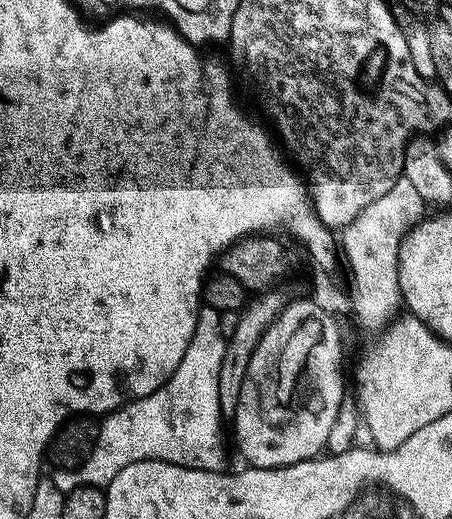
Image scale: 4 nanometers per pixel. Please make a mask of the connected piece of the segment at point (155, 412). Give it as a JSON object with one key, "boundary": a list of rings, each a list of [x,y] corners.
{"boundary":[[[204,306],[201,307],[198,314],[198,322],[194,326],[194,338],[190,338],[190,346],[186,346],[186,354],[182,354],[182,362],[178,362],[178,370],[174,370],[174,374],[170,374],[170,378],[161,386],[153,390],[149,396],[143,396],[137,400],[132,400],[128,404],[122,405],[116,409],[115,412],[109,412],[99,421],[100,433],[98,434],[98,442],[94,446],[94,450],[90,454],[90,458],[86,458],[86,462],[80,469],[56,468],[51,471],[50,477],[58,490],[67,494],[72,489],[80,488],[83,485],[94,486],[95,488],[107,489],[108,483],[113,480],[118,474],[118,470],[122,470],[126,466],[130,466],[139,460],[161,460],[162,462],[170,462],[178,466],[186,466],[194,470],[206,470],[207,472],[222,472],[225,471],[226,464],[224,464],[224,436],[220,433],[220,423],[222,417],[220,414],[220,407],[218,406],[218,370],[222,367],[222,354],[226,354],[226,346],[228,341],[226,339],[226,324],[224,328],[225,317],[216,309]]]}

